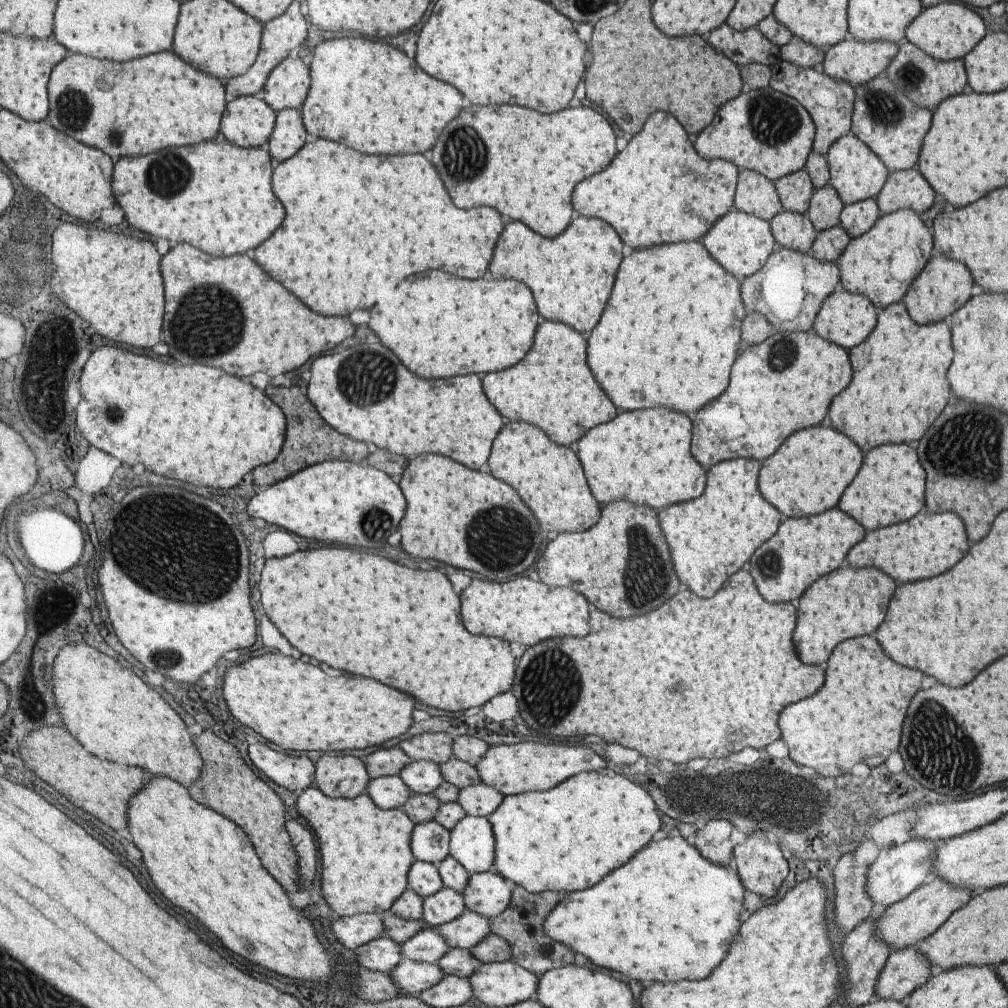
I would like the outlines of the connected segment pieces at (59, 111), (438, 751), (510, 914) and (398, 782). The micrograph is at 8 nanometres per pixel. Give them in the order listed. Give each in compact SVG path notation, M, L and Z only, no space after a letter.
M173 50L160 51L128 62L118 62L80 53L70 53L51 72L48 94L51 110L47 121L66 136L102 150L113 160L156 152L166 147L183 147L214 141L226 111L224 86L215 76L188 64Z
M424 733L400 741L400 747L411 761L430 761L442 765L453 756L454 737L448 733Z
M513 885L513 887L511 904L507 910L489 919L491 933L506 940L506 944L511 946L513 960L522 968L528 969L528 972L543 975L548 970L574 963L574 950L568 948L568 945L552 940L552 937L544 932L544 922L556 904L560 903L563 894L552 891L538 894L528 892L527 889L519 885Z
M390 775L371 779L366 794L371 796L381 809L400 809L411 798L411 788L404 784L400 775Z

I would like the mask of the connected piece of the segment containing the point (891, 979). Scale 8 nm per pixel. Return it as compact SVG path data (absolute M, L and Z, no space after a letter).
M915 947L891 951L878 974L874 994L882 1000L905 1001L935 973L930 966L928 958L916 952Z

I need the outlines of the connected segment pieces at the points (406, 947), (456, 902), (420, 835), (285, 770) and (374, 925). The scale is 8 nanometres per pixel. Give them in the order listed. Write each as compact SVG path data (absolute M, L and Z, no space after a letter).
M424 928L400 945L400 954L406 960L438 963L450 948L436 928Z
M448 887L423 899L423 908L423 919L431 926L451 922L468 909L463 895Z
M432 820L415 825L411 849L416 861L437 866L449 855L450 831Z
M262 742L250 745L248 754L256 770L260 770L264 776L268 776L270 780L284 786L284 788L288 788L288 790L305 790L314 782L314 764L308 760L306 755L292 756L292 754L286 754L286 752L270 750Z
M366 913L354 914L354 916L339 917L330 922L334 938L342 943L342 946L355 950L361 945L370 943L384 933L383 914Z

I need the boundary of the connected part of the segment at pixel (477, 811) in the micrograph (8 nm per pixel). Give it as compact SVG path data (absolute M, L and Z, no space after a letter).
M482 782L460 789L458 804L467 815L490 817L490 814L502 804L504 795Z

